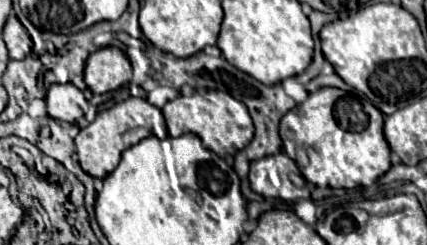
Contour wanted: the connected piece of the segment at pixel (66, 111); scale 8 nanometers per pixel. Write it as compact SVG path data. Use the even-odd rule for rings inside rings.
M71 83L51 85L45 95L47 113L57 121L67 121L67 123L75 123L79 117L85 117L90 108L87 101L83 93Z

